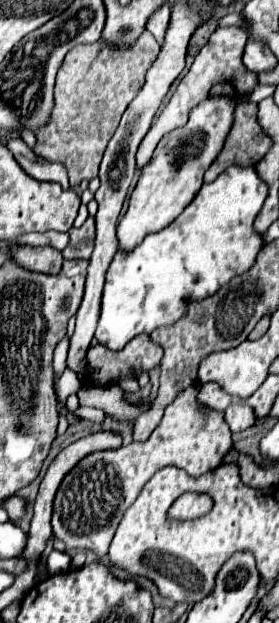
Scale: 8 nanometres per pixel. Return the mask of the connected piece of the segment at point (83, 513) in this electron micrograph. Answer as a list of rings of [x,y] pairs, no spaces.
[[[190,385],[166,407],[162,421],[146,443],[130,443],[118,449],[94,451],[64,475],[52,507],[52,531],[66,545],[92,549],[100,559],[106,557],[110,539],[130,503],[146,481],[162,467],[184,469],[190,477],[200,477],[220,465],[232,447],[232,433],[222,411],[206,409],[198,401],[200,385]]]

